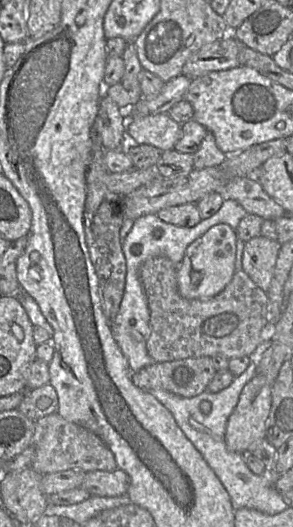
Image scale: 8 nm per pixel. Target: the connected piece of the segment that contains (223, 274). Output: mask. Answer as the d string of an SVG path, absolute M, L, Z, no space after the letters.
M228 224L210 227L186 249L184 258L177 267L177 284L185 299L204 299L219 294L231 281L235 269L237 233Z

